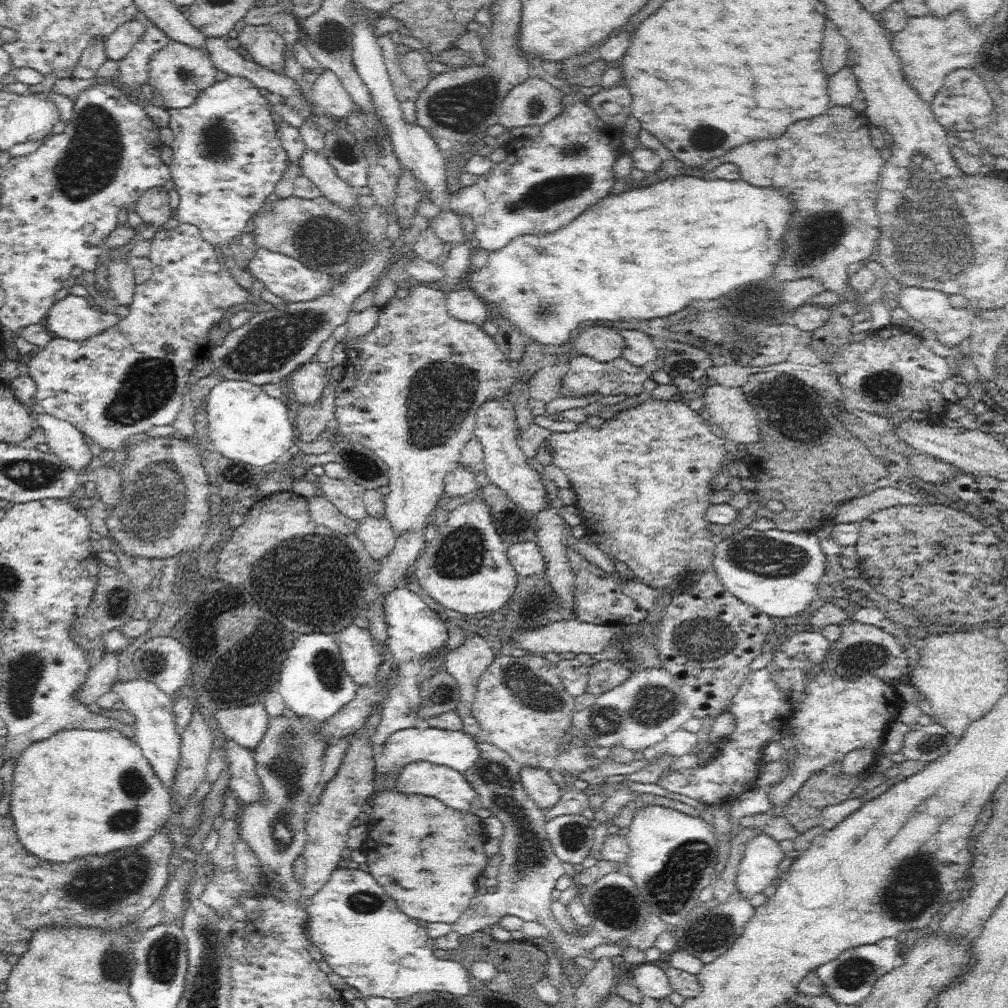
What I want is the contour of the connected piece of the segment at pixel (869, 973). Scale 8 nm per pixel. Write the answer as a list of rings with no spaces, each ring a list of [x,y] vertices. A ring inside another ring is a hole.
[[[900,937],[880,939],[874,944],[863,944],[849,948],[834,960],[822,964],[815,972],[826,995],[830,995],[837,1003],[855,1005],[862,1003],[870,994],[874,983],[882,975],[891,971],[899,962],[898,940]]]

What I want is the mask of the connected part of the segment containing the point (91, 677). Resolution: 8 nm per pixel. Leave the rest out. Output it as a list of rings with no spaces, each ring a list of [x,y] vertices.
[[[116,653],[104,654],[98,664],[89,668],[87,680],[82,684],[80,690],[74,694],[78,701],[88,706],[96,702],[103,694],[111,690],[114,682],[118,679],[118,661]]]

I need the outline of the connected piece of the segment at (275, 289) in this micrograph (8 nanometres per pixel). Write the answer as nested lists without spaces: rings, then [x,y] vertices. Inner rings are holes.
[[[257,246],[247,267],[248,272],[265,284],[265,288],[284,299],[284,302],[306,302],[319,296],[327,295],[332,289],[332,281],[336,279],[326,273],[314,271],[299,260],[281,252],[272,252],[268,248]]]

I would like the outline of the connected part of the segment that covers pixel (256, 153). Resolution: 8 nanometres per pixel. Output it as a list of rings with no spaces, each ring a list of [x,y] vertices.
[[[228,76],[226,80],[206,88],[190,107],[167,111],[170,113],[169,128],[174,135],[170,144],[173,161],[169,171],[180,195],[175,209],[177,219],[180,223],[198,227],[204,240],[215,247],[229,244],[242,234],[248,220],[265,206],[266,199],[274,193],[276,184],[288,168],[288,155],[276,135],[278,122],[272,118],[269,101],[259,94],[259,89],[250,80]]]

